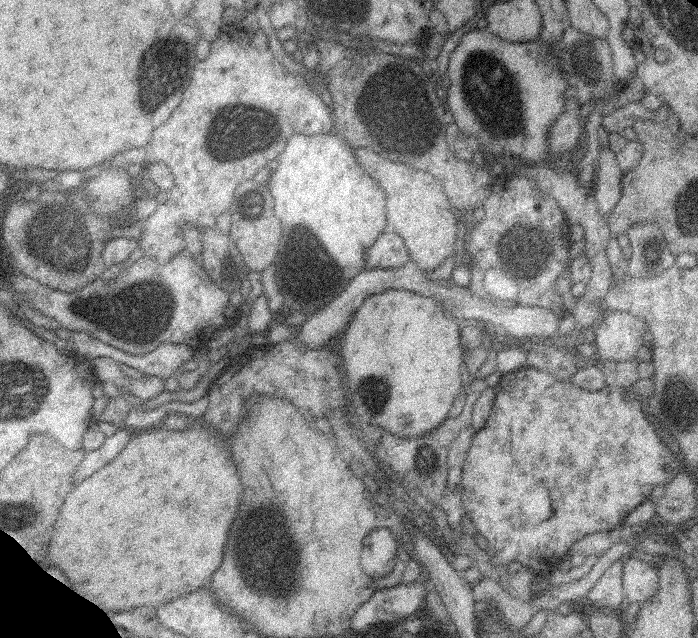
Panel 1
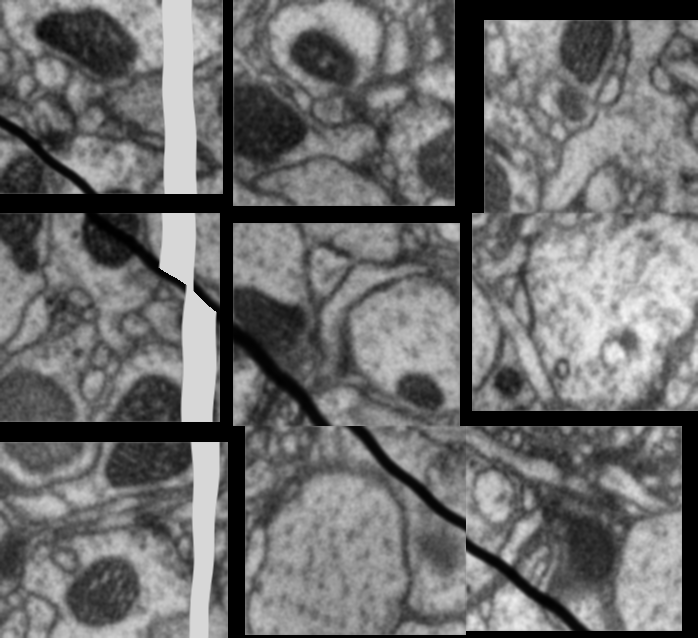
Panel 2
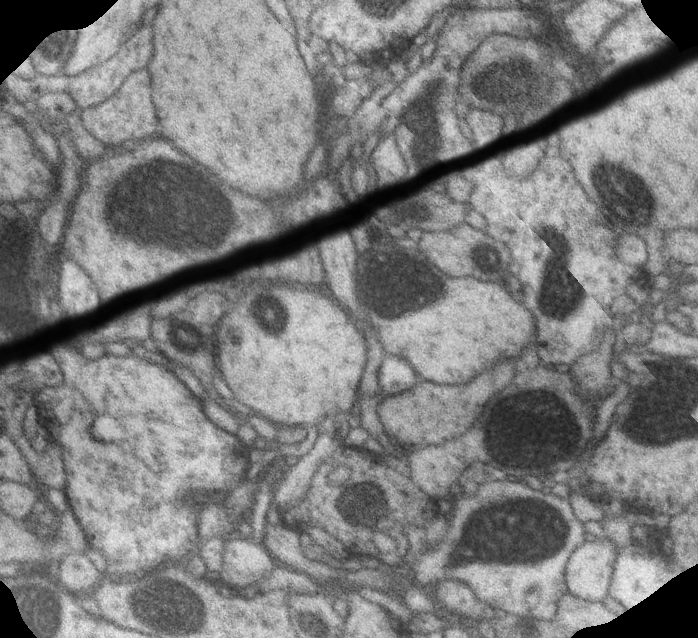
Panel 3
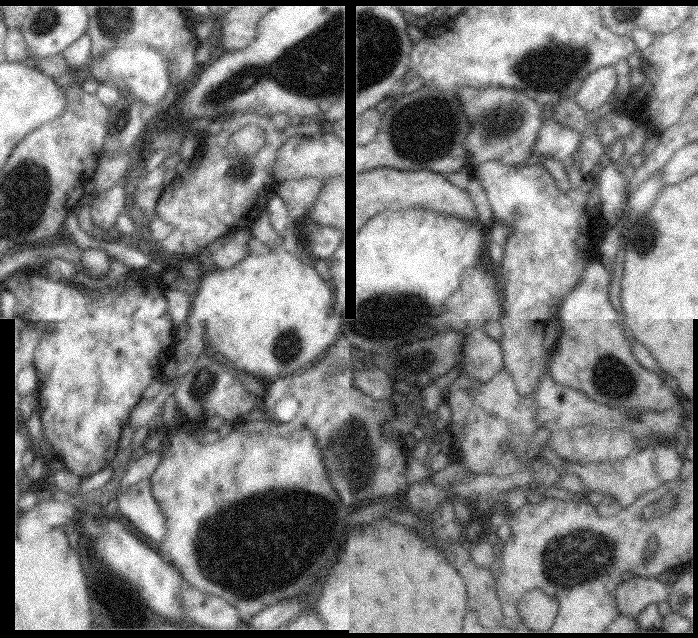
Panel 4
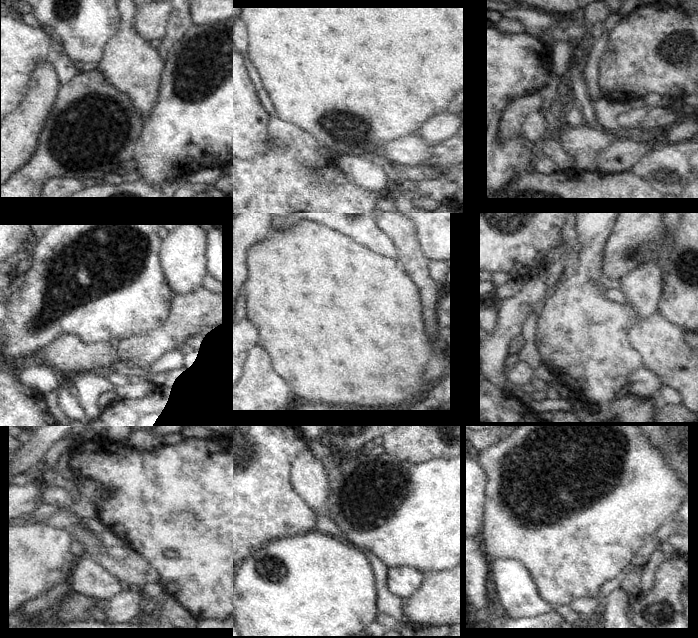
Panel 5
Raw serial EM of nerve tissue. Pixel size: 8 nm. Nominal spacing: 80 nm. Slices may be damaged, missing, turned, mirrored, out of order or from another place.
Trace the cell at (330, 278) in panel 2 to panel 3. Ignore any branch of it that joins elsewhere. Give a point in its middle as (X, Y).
(394, 375)

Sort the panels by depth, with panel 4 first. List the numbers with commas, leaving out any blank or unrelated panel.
4, 5, 3, 1, 2

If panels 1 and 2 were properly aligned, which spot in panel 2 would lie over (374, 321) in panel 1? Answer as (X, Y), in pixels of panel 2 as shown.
(378, 330)

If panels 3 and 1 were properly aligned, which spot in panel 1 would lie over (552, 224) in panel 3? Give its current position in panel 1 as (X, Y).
(212, 135)

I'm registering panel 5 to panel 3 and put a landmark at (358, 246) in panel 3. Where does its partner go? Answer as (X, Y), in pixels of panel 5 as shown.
(334, 474)

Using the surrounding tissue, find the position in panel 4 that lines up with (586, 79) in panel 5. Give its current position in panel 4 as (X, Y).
(166, 230)

